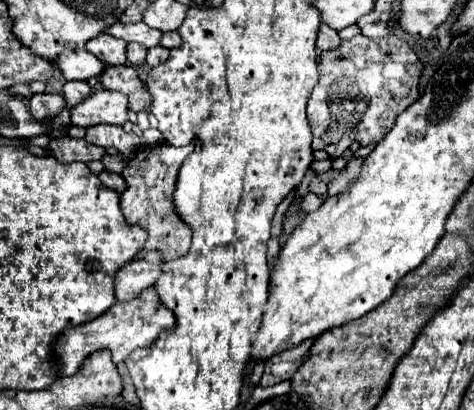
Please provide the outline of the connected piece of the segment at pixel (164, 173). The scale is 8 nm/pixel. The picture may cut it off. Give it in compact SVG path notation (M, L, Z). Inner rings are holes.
M200 140L190 142L188 146L168 146L168 144L158 144L158 146L142 146L136 152L134 158L130 160L128 168L122 172L128 190L120 194L120 206L122 214L128 224L138 224L148 232L146 240L146 250L160 250L166 260L176 260L178 256L184 256L190 248L190 238L192 238L192 228L188 228L186 222L180 222L180 216L174 212L172 198L176 192L176 178L178 170L188 154L200 148Z

